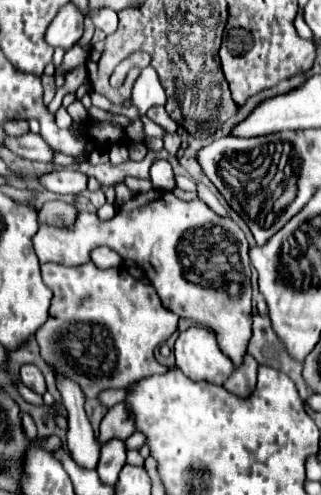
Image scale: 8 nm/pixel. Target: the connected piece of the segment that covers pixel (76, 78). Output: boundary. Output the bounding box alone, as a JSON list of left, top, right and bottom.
[48,66,87,112]

